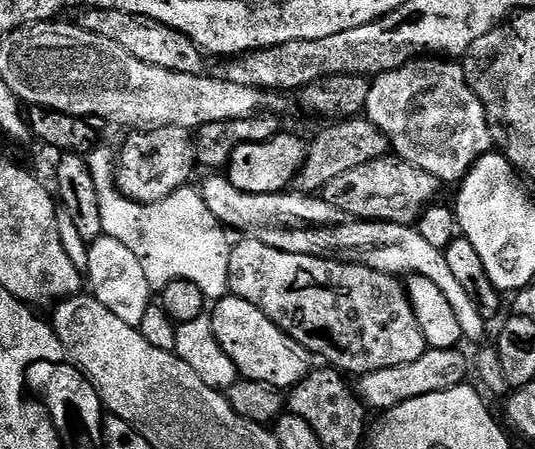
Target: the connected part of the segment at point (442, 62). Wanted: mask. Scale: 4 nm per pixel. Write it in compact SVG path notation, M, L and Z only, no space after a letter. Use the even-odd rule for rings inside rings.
M419 57L416 58L415 62L405 64L404 67L398 67L392 71L385 71L381 75L374 76L374 78L370 80L370 84L371 88L369 89L369 99L365 112L366 119L373 125L377 125L377 129L381 129L381 133L387 138L390 150L394 152L398 158L403 159L406 163L417 165L417 169L425 169L425 173L437 177L440 184L458 184L467 176L467 172L470 171L474 163L479 160L481 156L488 154L488 152L492 150L491 124L487 121L487 114L481 105L481 101L477 97L477 93L473 93L473 89L465 81L465 73L458 62L448 61L443 57Z

